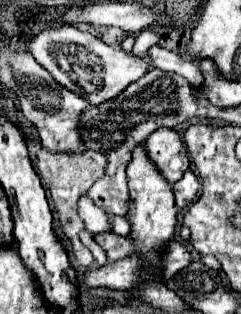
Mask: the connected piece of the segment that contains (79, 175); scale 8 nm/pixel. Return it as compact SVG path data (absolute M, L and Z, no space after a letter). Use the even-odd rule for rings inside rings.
M40 150L38 158L36 158L36 168L40 172L40 180L48 188L50 198L54 200L58 222L64 230L66 240L70 242L70 254L80 266L92 266L94 258L92 258L92 252L78 240L78 232L84 230L84 222L78 216L78 200L84 194L88 194L88 190L92 188L92 184L96 180L100 180L104 176L106 164L108 164L106 156L102 152L96 152L96 150L86 150L84 154L72 154L72 156L70 154L50 152L50 150Z

